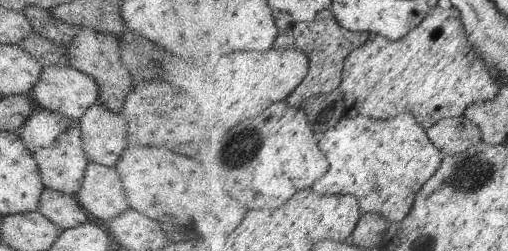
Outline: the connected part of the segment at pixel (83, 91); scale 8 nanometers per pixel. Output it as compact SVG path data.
M68 65L44 66L29 96L42 108L79 120L99 99L99 87L90 75Z

